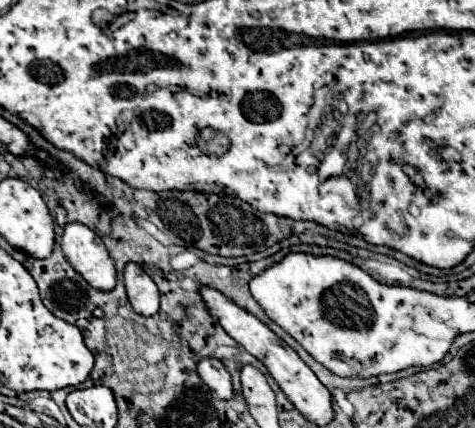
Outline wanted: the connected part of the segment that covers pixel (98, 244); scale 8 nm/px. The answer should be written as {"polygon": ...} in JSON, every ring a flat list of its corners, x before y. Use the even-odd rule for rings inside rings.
{"polygon":[[68,223,62,235,62,251,68,263,96,289,110,291,116,285,116,267,102,237,82,223]]}

